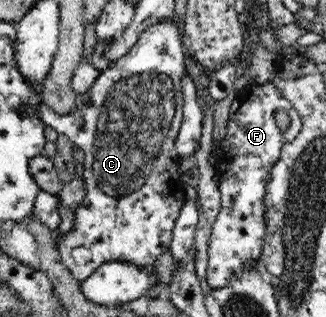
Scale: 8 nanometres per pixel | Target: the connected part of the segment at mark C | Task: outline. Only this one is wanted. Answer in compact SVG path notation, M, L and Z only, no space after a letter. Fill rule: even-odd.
M173 18L146 28L126 55L112 63L110 69L99 73L90 89L77 96L75 108L69 116L80 123L52 123L53 111L43 101L36 111L46 126L68 135L74 147L82 149L85 155L79 176L82 177L86 197L75 210L72 229L63 232L58 241L61 261L79 283L88 279L104 262L137 263L151 268L158 256L169 251L173 230L186 200L185 183L180 177L181 160L175 150L175 141L184 113L182 77L188 73L185 64L188 55L174 22ZM76 247L90 251L92 257L88 263L80 265L74 261L72 251Z

